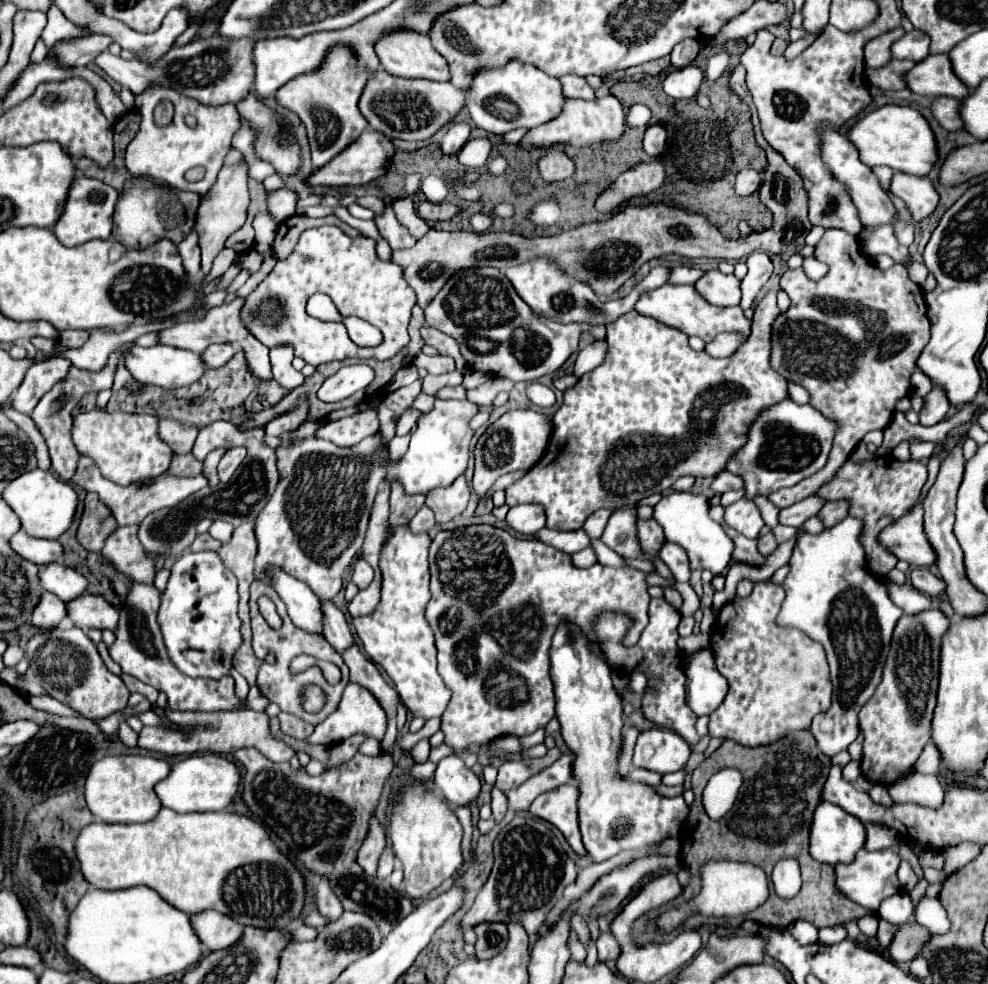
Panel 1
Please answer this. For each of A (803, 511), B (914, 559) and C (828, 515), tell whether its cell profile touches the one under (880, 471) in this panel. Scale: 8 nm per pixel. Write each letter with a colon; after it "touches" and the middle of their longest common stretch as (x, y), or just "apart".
A: touches (822, 496)
B: touches (889, 525)
C: touches (842, 499)

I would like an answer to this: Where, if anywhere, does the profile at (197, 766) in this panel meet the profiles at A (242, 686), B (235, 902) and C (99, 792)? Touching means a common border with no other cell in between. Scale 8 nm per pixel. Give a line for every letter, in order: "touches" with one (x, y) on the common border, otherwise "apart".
A: apart
B: touches (193, 811)
C: touches (157, 783)

